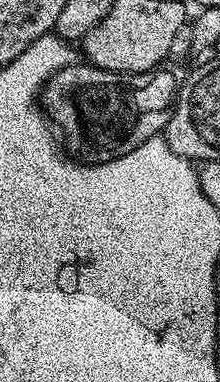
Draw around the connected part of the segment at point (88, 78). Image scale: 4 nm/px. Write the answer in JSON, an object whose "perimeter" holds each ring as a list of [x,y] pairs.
{"perimeter":[[[71,65],[57,71],[47,83],[42,85],[42,94],[40,96],[40,106],[47,119],[50,120],[55,132],[60,136],[61,142],[64,144],[71,156],[79,163],[107,163],[116,157],[124,157],[129,155],[132,149],[136,149],[144,141],[155,138],[159,133],[165,132],[166,122],[169,121],[171,113],[174,112],[174,105],[178,98],[178,89],[180,79],[177,79],[170,71],[162,71],[163,69],[155,69],[153,71],[131,71],[129,73],[119,73],[117,71],[105,71],[93,65],[85,65],[86,67],[78,67],[79,65]]]}

